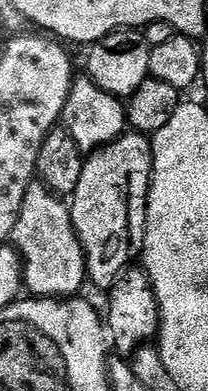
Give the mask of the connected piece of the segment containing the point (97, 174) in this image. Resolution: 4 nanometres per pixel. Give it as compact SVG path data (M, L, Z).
M131 130L125 131L123 136L118 137L114 142L110 142L106 146L102 146L96 151L87 153L84 165L82 166L82 179L78 182L78 190L74 190L74 194L70 198L70 207L72 210L72 221L74 222L74 230L78 234L78 238L82 242L82 250L86 260L86 270L88 271L88 280L96 283L103 290L111 289L116 279L122 273L127 272L133 262L141 259L144 250L144 239L146 238L146 222L148 221L148 191L152 185L152 142L149 137L144 136L140 132Z

